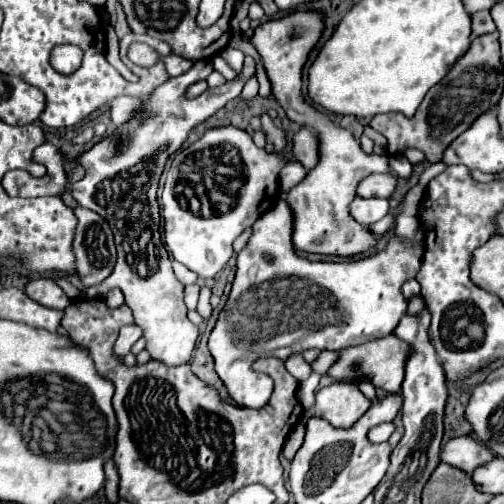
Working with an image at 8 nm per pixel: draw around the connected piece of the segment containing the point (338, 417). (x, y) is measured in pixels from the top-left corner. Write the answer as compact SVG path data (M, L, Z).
M334 382L316 392L316 402L306 410L306 418L324 418L336 428L350 428L366 414L370 400L360 392L358 384Z

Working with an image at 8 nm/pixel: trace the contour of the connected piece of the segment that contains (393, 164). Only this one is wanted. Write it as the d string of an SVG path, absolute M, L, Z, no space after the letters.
M400 154L398 156L388 156L388 164L390 164L390 170L400 178L410 178L412 172L414 172L408 158L404 158Z

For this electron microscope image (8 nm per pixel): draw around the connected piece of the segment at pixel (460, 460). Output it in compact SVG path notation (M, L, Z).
M460 436L444 446L440 458L442 462L448 462L464 472L474 472L474 468L480 468L482 464L488 464L498 456L492 450L486 450L484 444L480 444L472 436Z

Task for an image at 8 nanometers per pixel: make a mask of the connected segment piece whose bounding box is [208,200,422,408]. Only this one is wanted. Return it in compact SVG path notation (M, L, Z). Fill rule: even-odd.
M280 200L266 216L262 216L252 228L254 234L248 240L248 246L238 254L236 264L236 278L228 296L226 306L222 308L218 322L208 338L208 350L214 358L214 368L220 380L224 382L230 398L244 408L262 408L268 404L268 398L274 390L274 382L268 378L268 374L256 372L252 364L258 358L274 356L286 362L294 354L302 354L310 348L320 350L342 350L348 346L358 346L374 338L382 338L392 334L392 330L398 326L400 318L406 314L406 298L400 292L400 286L414 278L422 264L422 232L416 234L416 244L410 246L402 242L400 238L392 236L386 250L378 252L376 256L358 260L358 262L344 262L344 264L312 264L306 258L300 258L292 250L292 226L294 226L294 212L290 206L286 206L286 200ZM264 256L272 256L274 262L266 262ZM286 332L300 334L300 338L294 338L290 346L276 346L280 344L280 336Z

